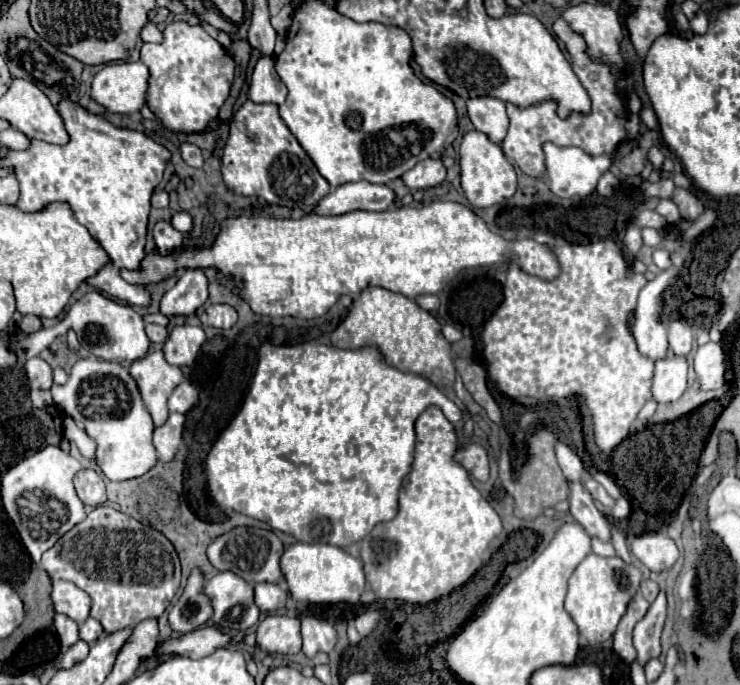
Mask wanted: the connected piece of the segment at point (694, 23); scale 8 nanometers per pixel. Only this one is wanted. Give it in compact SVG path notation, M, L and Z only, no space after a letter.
M702 10L698 12L698 16L696 16L694 20L690 20L690 28L692 28L694 34L704 34L704 32L706 32L706 28L708 28L708 18L706 18L706 14L704 14Z

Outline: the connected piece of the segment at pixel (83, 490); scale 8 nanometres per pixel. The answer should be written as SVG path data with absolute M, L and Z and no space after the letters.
M80 470L74 476L74 486L76 486L76 492L78 492L80 500L86 506L96 508L96 506L102 506L106 502L106 486L104 486L104 480L98 472Z

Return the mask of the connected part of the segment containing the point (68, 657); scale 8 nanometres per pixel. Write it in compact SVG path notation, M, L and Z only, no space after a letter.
M78 640L74 646L70 646L58 660L60 660L60 668L72 668L74 664L82 662L88 656L90 646L84 640Z

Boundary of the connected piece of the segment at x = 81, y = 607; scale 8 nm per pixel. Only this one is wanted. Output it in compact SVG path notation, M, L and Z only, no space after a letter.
M64 580L54 582L52 602L56 612L66 614L78 626L82 626L84 620L90 616L90 596L72 582L64 582Z

